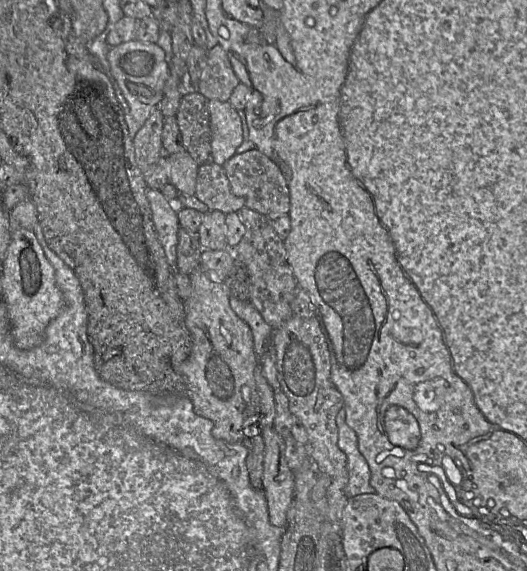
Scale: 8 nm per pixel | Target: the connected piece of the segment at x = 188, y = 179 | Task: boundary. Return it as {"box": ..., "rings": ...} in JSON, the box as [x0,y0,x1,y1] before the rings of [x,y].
{"box":[164,151,199,195],"rings":[[[187,151],[164,156],[169,182],[176,187],[180,195],[195,195],[199,165]]]}

